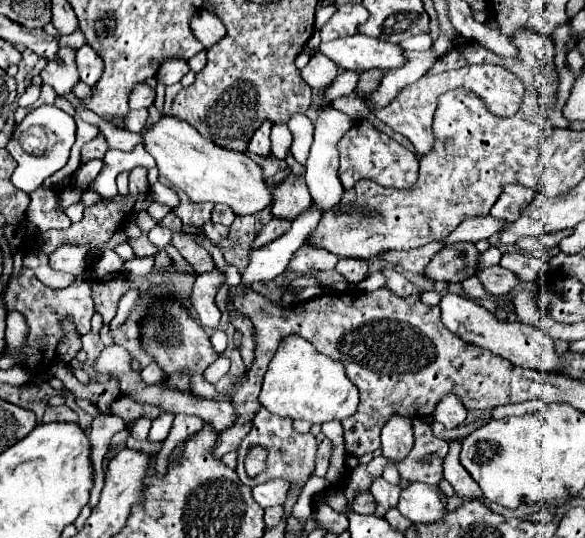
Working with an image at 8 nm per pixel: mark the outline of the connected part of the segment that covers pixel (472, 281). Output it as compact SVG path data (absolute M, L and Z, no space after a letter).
M468 277L468 279L464 279L460 285L462 285L462 291L464 291L466 297L486 299L486 293L484 293L484 289L482 289L482 283L480 283L476 277Z

